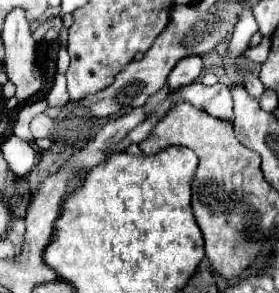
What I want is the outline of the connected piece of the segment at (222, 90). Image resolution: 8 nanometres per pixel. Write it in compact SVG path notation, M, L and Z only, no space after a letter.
M191 83L189 87L181 89L177 99L173 99L173 105L179 105L183 101L193 103L199 109L205 109L209 115L215 115L219 119L233 119L233 99L229 93L229 87L223 83L215 83L213 87L205 87L203 83Z

